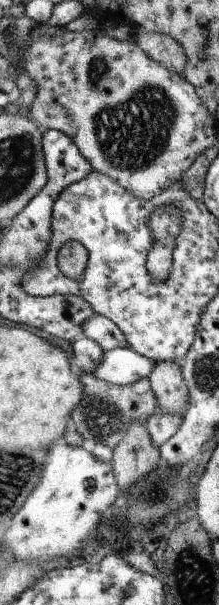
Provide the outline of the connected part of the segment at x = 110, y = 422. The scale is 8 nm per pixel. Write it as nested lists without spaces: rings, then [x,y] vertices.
[[[93,374],[84,375],[83,378],[87,383],[87,402],[80,402],[77,406],[73,413],[73,424],[86,442],[99,442],[112,449],[117,448],[133,422],[146,426],[150,415],[157,414],[157,395],[153,394],[149,377],[128,385],[114,385],[105,379],[95,378]]]

